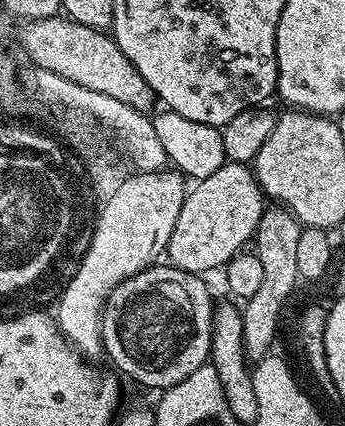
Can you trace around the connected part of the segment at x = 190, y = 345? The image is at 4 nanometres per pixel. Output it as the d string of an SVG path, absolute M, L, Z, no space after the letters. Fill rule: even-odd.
M154 265L146 271L127 277L105 299L105 310L101 313L101 341L104 354L118 367L126 380L134 379L145 387L164 389L179 385L183 377L191 377L195 369L210 362L212 349L215 300L200 274L181 271L172 265Z

